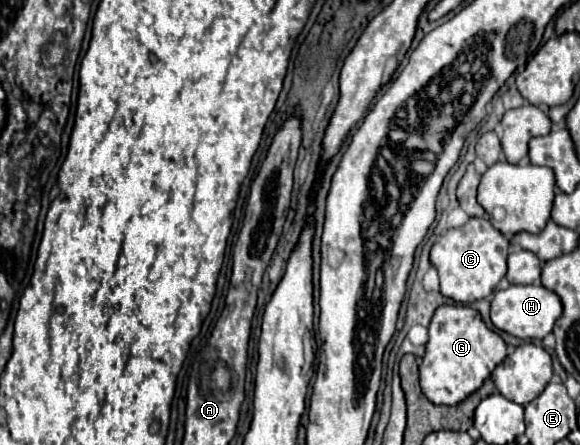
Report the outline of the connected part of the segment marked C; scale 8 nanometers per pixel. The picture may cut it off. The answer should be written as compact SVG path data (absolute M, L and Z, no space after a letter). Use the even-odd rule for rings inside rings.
M469 218L467 224L461 228L447 230L431 248L431 264L437 268L439 282L441 282L441 294L461 302L471 304L475 300L487 298L499 280L507 272L507 252L509 252L509 240L491 226L485 218Z

